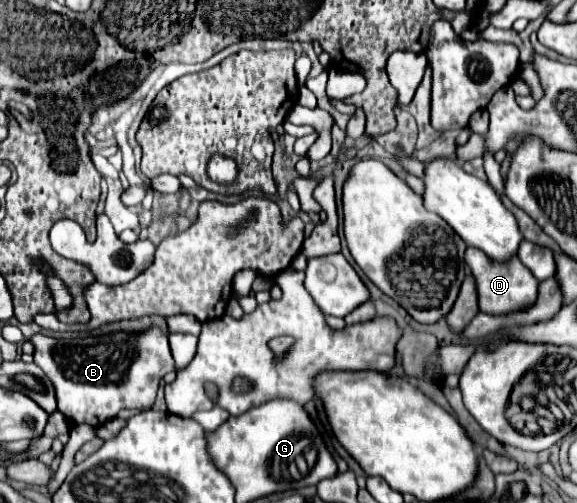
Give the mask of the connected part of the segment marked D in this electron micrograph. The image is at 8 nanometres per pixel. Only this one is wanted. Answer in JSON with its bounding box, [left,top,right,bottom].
[466,249,538,315]

